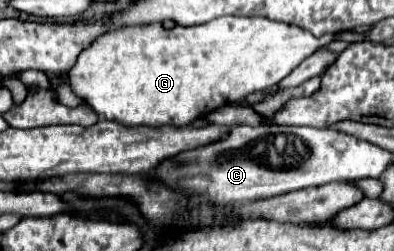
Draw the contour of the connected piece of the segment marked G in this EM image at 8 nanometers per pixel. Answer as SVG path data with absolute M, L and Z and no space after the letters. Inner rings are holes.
M220 17L220 19L212 19L210 23L202 23L202 25L194 25L194 27L182 27L182 25L176 25L172 29L164 29L162 23L148 23L146 27L120 27L118 31L108 31L106 35L100 35L98 39L94 39L94 43L90 43L90 47L86 47L74 67L68 71L68 83L72 87L72 91L90 103L90 107L110 119L110 121L118 121L122 125L148 125L148 127L162 127L162 125L176 125L176 127L182 127L182 125L188 125L192 123L194 119L200 119L204 115L208 115L210 111L222 107L222 105L234 105L238 103L240 99L244 99L246 95L250 93L256 93L256 91L266 91L270 87L274 87L276 83L280 83L284 77L288 77L308 55L312 55L316 49L328 45L334 41L336 35L322 35L322 37L314 37L310 35L310 31L302 31L302 27L298 25L290 25L290 23L278 23L278 21L272 21L272 19L260 19L260 17Z

